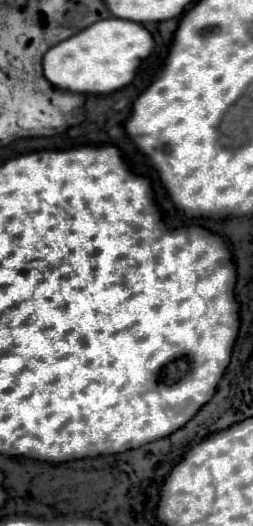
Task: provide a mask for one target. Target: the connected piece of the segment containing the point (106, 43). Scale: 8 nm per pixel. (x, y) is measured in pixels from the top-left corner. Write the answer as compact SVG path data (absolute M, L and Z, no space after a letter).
M109 17L51 47L43 57L43 71L55 87L65 91L85 95L111 93L133 81L141 61L147 59L153 49L155 39L141 23Z

